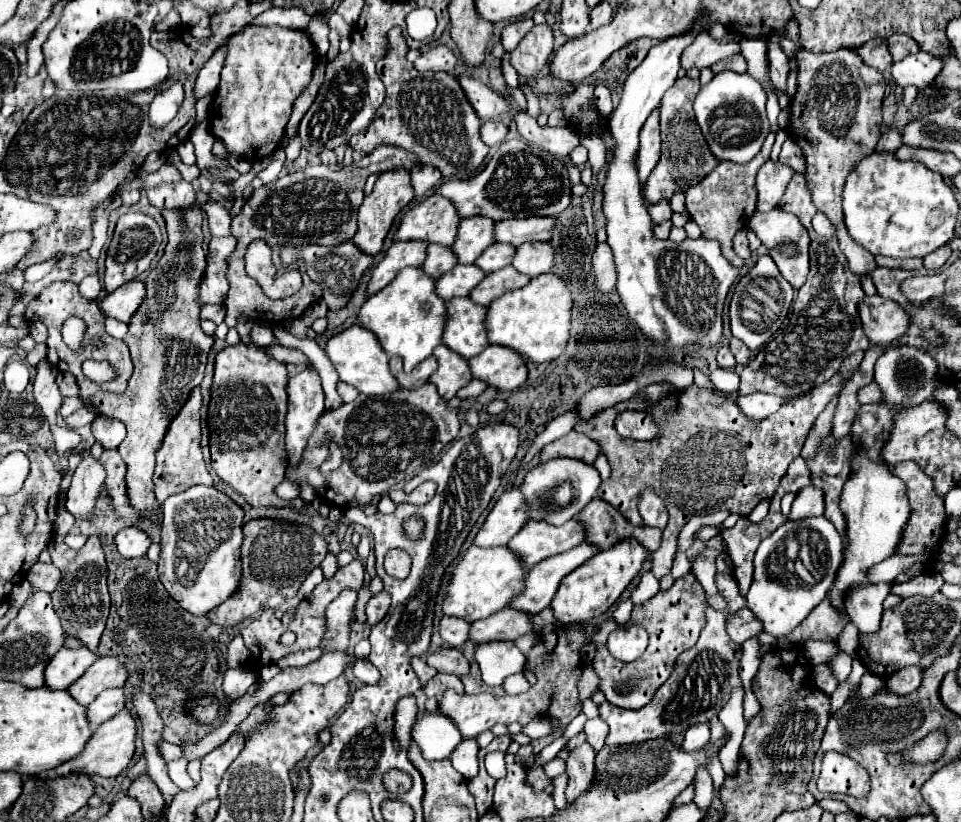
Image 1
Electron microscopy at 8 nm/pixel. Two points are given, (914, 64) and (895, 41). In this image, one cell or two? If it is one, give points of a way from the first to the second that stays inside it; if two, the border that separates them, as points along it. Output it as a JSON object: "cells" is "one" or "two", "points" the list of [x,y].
{"cells":"two","points":[[893,62],[904,60],[904,57],[907,57],[911,54],[919,53],[921,50]]}

